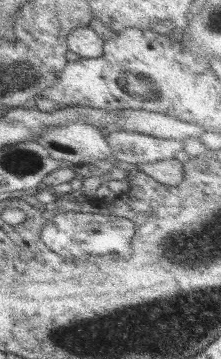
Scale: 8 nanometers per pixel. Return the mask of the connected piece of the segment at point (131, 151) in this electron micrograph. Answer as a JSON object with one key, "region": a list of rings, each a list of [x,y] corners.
{"region":[[[115,130],[105,134],[105,138],[117,161],[134,165],[174,158],[183,149],[179,140],[161,140],[133,131]]]}

